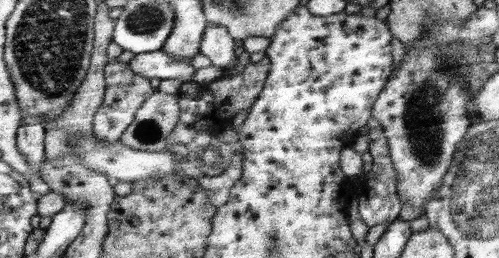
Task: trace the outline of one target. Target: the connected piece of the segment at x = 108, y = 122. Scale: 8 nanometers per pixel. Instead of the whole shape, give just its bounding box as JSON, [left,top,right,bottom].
[93,59,155,144]

